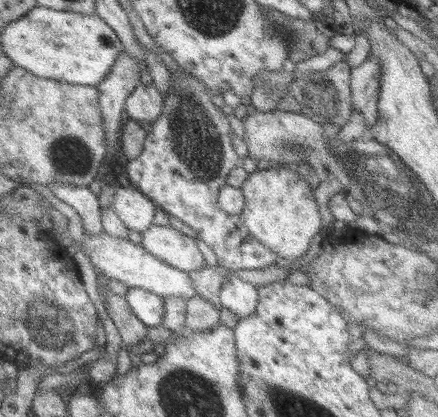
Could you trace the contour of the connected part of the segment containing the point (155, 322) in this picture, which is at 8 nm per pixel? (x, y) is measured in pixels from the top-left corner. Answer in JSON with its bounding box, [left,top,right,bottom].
[123,288,164,329]

